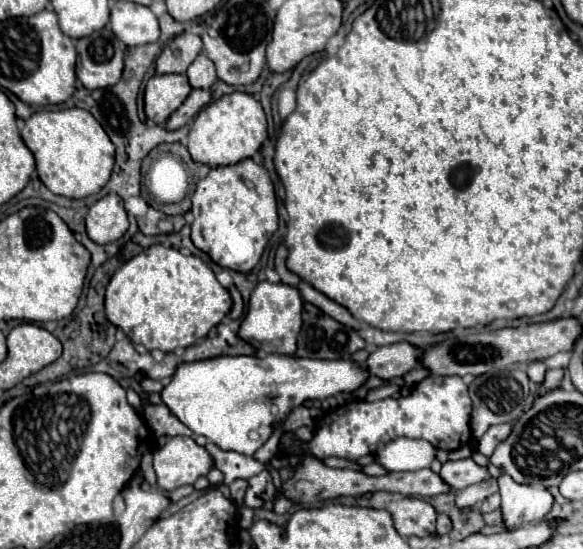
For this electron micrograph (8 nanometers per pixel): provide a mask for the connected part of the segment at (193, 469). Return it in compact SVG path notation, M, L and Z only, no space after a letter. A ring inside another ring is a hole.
M172 437L154 453L154 469L158 487L174 491L182 485L194 485L198 477L208 475L214 469L214 459L192 437Z

